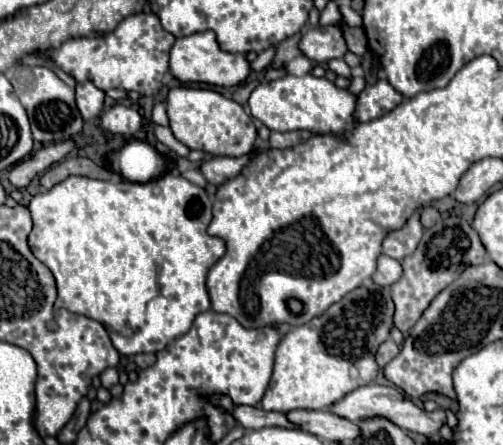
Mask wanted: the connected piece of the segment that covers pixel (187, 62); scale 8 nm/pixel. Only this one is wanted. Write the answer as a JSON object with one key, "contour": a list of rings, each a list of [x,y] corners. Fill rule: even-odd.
{"contour":[[[200,32],[200,34],[178,38],[174,42],[174,46],[170,50],[170,72],[180,82],[204,82],[204,84],[214,84],[214,86],[230,88],[230,86],[242,84],[250,76],[252,68],[250,68],[250,62],[246,58],[246,54],[224,52],[218,46],[216,34]]]}

